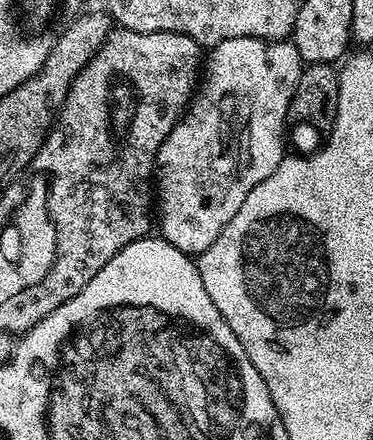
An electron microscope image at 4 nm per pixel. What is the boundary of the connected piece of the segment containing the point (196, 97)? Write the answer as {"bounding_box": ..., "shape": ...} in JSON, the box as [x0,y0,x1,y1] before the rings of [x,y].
{"bounding_box":[155,38,303,252],"shape":[[[225,38],[222,42],[212,47],[203,58],[203,77],[181,119],[171,128],[167,140],[157,153],[157,165],[155,167],[155,198],[159,203],[159,214],[161,210],[161,230],[160,233],[172,242],[175,248],[186,252],[200,252],[211,248],[214,237],[221,230],[222,226],[229,223],[229,218],[235,216],[237,204],[242,202],[247,192],[255,184],[267,180],[275,168],[279,168],[281,159],[286,157],[285,150],[285,122],[289,118],[289,105],[291,96],[295,92],[295,84],[299,84],[299,76],[303,69],[303,63],[299,52],[293,46],[292,41],[278,40],[276,42],[267,42],[263,38]]]}

